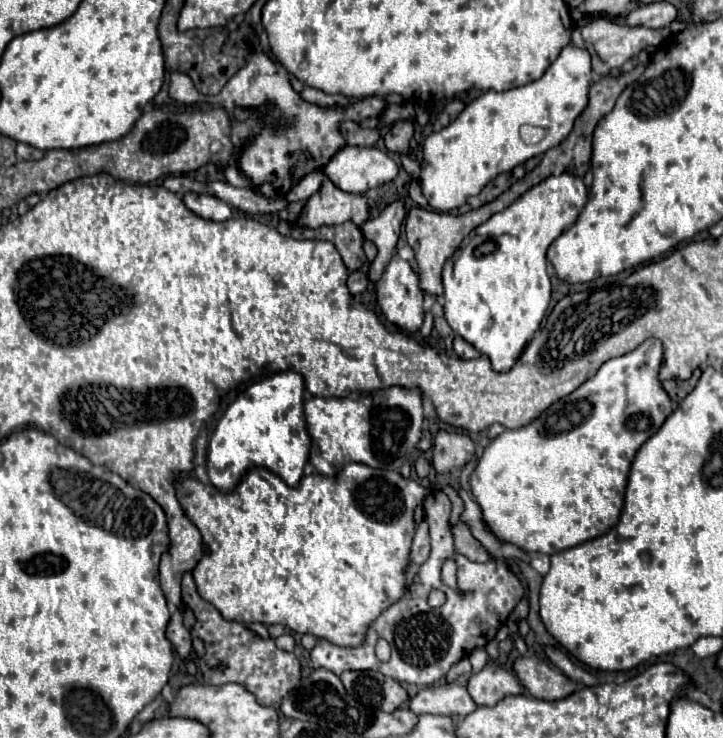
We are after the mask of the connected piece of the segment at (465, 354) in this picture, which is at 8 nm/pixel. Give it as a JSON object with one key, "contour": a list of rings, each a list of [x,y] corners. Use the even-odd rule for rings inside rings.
{"contour":[[[460,336],[454,338],[454,352],[456,352],[460,358],[466,358],[466,360],[480,356],[480,352],[478,352],[472,344],[468,344],[466,340],[462,340]]]}

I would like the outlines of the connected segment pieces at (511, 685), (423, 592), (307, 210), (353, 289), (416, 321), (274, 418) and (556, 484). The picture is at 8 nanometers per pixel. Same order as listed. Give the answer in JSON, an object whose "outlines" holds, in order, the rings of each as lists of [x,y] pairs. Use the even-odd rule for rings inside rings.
{"outlines":[[[[486,664],[480,672],[470,674],[466,688],[478,706],[494,706],[502,696],[524,692],[514,672],[496,664]]],[[[434,490],[424,500],[424,520],[428,522],[430,532],[430,556],[418,568],[412,584],[406,594],[386,608],[366,632],[366,638],[360,646],[344,648],[336,646],[324,638],[318,638],[316,646],[310,650],[312,668],[326,668],[340,676],[346,670],[378,670],[384,676],[390,676],[398,682],[428,686],[446,676],[452,664],[468,656],[476,648],[484,648],[490,640],[494,640],[500,624],[504,624],[514,610],[514,606],[522,600],[524,588],[520,580],[510,572],[506,562],[488,560],[486,564],[470,562],[466,556],[458,554],[454,548],[454,538],[450,530],[450,500],[442,490]],[[454,558],[458,566],[458,590],[452,590],[442,584],[440,568],[444,560]],[[432,588],[440,588],[446,594],[446,602],[440,608],[430,608],[426,596]],[[376,638],[388,640],[392,648],[390,662],[380,662],[374,654]]],[[[324,176],[320,190],[306,202],[298,218],[298,226],[320,228],[342,224],[346,220],[352,220],[356,226],[362,226],[368,218],[370,206],[362,194],[342,192],[330,182],[330,178]]],[[[362,270],[350,272],[350,276],[348,276],[350,294],[362,294],[366,290],[366,286],[368,286],[368,278],[366,278],[366,274]]],[[[398,254],[392,256],[382,278],[376,282],[376,298],[390,324],[414,334],[422,328],[422,290],[412,266]]],[[[280,372],[274,376],[268,376],[260,382],[250,384],[222,414],[218,420],[214,434],[210,436],[208,444],[208,458],[206,458],[206,472],[210,482],[216,488],[234,488],[234,480],[250,468],[250,464],[266,464],[272,472],[278,472],[286,484],[298,484],[302,478],[304,464],[308,462],[308,452],[310,452],[310,438],[306,432],[304,424],[304,380],[298,376],[298,372]]],[[[646,340],[636,350],[604,362],[596,376],[586,380],[570,396],[554,402],[530,424],[504,430],[486,446],[470,476],[470,488],[482,510],[482,522],[500,542],[550,556],[598,538],[618,524],[634,452],[658,432],[672,412],[672,402],[658,380],[660,364],[662,344],[658,340]]]]}

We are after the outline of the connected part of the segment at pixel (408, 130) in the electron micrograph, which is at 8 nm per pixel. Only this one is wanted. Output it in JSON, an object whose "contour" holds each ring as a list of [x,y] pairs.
{"contour":[[[404,120],[404,122],[396,122],[384,136],[386,148],[392,152],[408,152],[408,144],[414,136],[414,122],[412,120]]]}

